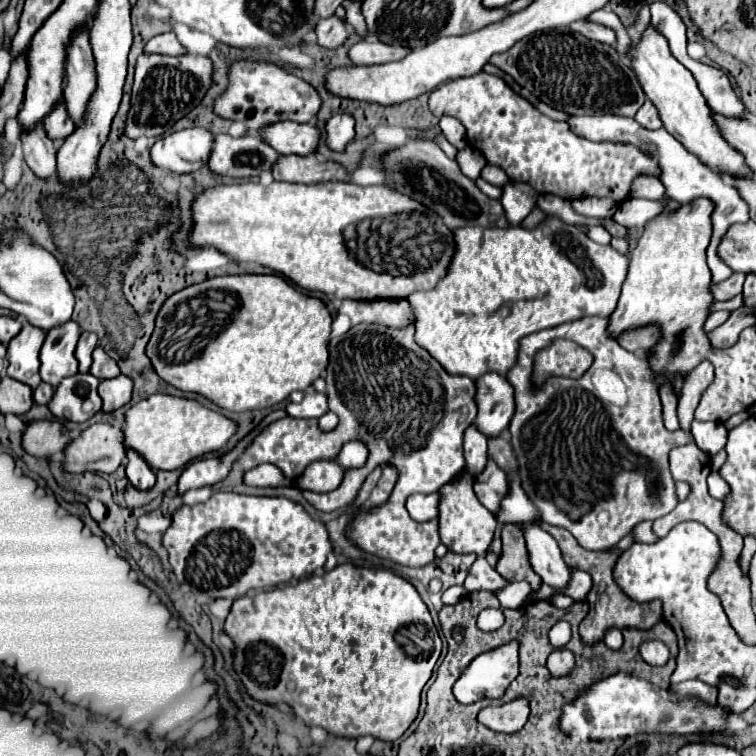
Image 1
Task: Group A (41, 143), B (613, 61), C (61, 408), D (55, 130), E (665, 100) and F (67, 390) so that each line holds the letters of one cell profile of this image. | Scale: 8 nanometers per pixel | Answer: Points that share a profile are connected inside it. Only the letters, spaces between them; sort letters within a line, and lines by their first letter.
A
B
C F
D
E

